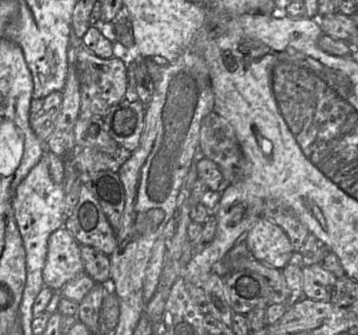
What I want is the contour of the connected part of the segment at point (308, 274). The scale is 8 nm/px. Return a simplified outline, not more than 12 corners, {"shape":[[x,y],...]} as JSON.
{"shape":[[320,264],[302,265],[303,295],[329,302],[337,277]]}

